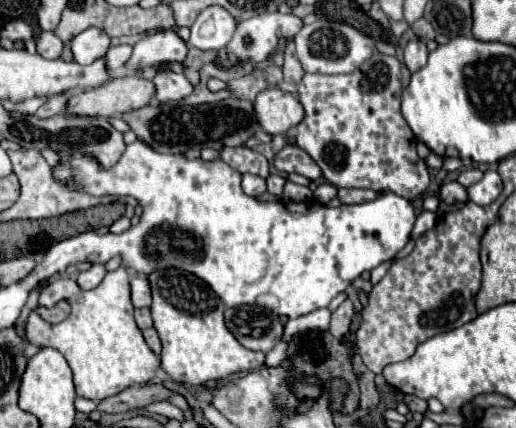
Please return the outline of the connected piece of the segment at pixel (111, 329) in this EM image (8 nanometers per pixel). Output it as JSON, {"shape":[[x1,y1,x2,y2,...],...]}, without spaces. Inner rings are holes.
{"shape":[[118,267,116,271,106,273,104,281,90,291,82,291,74,279,60,281,70,281,70,287,66,291,66,299,72,305,70,315,62,323,50,325,32,311,26,323,28,341,40,349,54,347,66,357,74,373,78,397,102,401,124,391,126,387,148,383,156,375,160,359,150,351,142,337,142,331,136,327,134,307,130,301,128,271,124,267]]}

